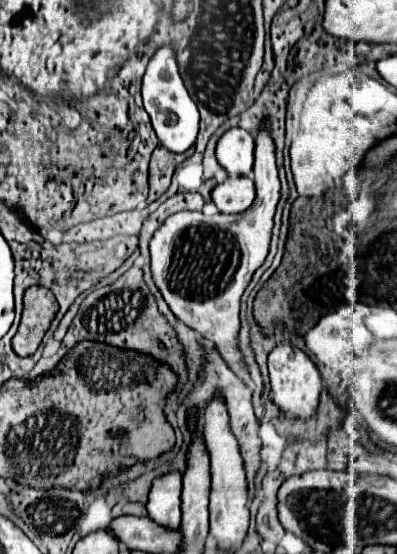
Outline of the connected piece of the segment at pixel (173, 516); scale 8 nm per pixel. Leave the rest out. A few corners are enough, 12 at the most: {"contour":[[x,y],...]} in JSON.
{"contour":[[181,472],[153,480],[149,518],[179,528]]}

